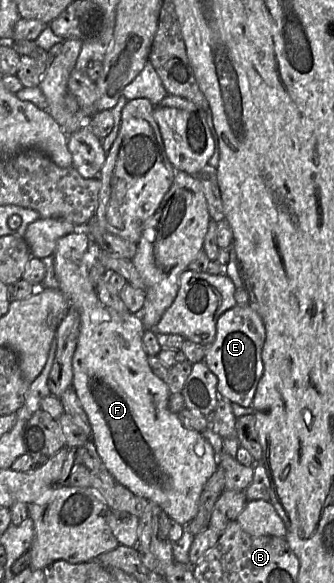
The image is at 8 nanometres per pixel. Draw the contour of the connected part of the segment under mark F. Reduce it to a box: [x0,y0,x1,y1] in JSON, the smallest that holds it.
[53,229,217,526]

